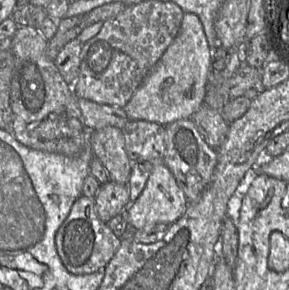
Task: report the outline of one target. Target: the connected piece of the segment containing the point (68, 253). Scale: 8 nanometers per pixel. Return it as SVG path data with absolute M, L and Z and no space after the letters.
M81 195L72 205L65 221L59 227L55 243L65 268L72 274L90 274L105 269L121 244L108 224L101 221L95 210L95 198Z

